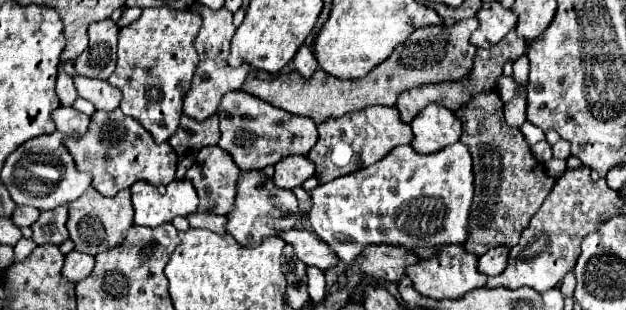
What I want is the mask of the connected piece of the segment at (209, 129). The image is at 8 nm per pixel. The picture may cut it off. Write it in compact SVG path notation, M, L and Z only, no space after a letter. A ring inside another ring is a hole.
M216 114L204 122L196 122L188 116L182 116L176 134L168 140L180 158L176 178L182 180L186 170L196 162L198 152L204 146L218 144L218 140L220 140L220 130L218 130L218 116Z

